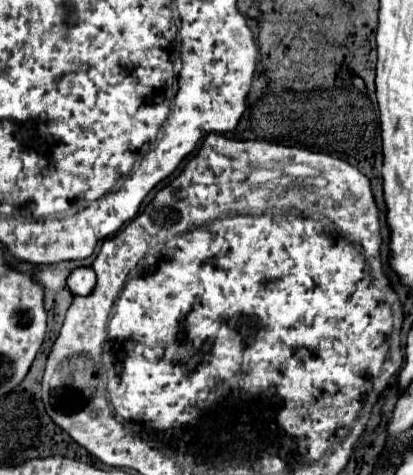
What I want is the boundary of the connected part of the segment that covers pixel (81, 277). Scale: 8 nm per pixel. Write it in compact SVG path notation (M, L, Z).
M79 267L69 275L69 289L73 295L89 295L95 287L95 271L91 267Z

